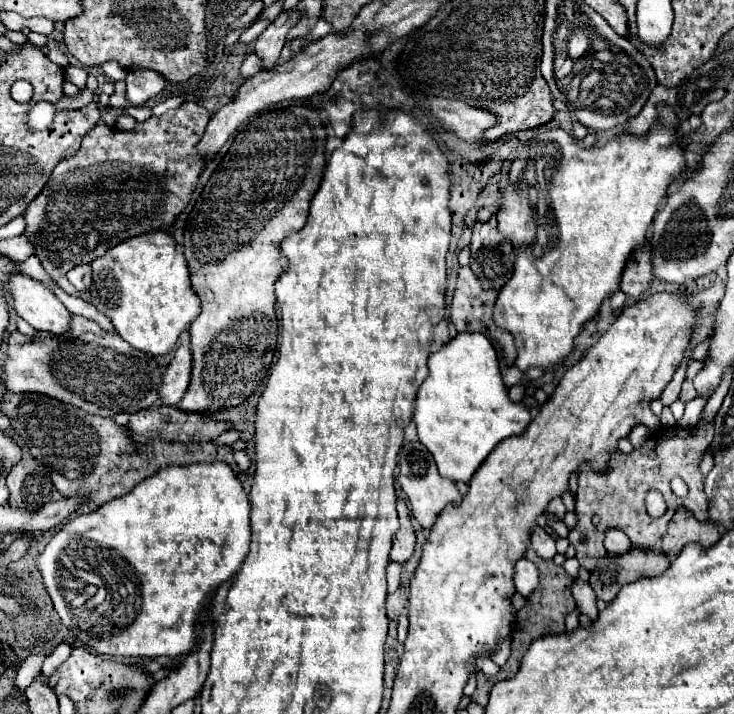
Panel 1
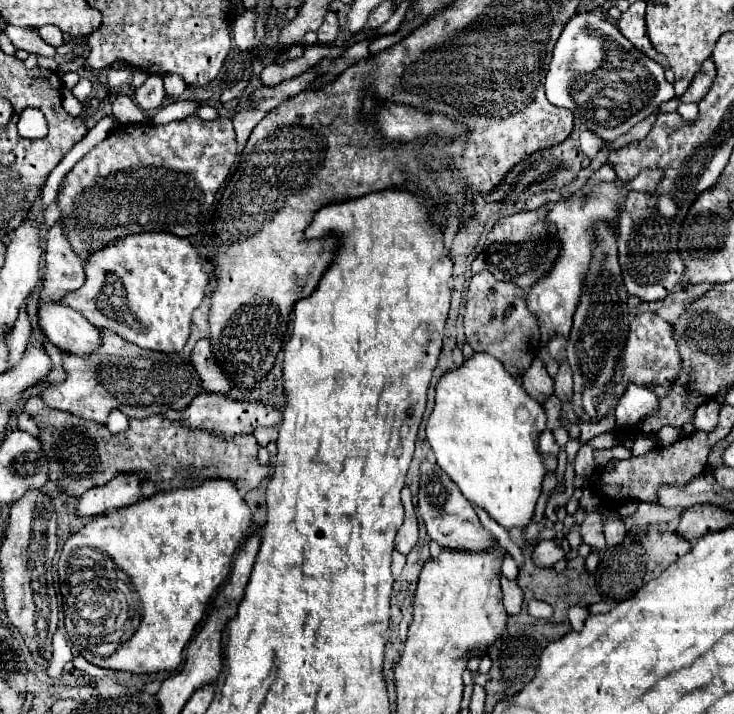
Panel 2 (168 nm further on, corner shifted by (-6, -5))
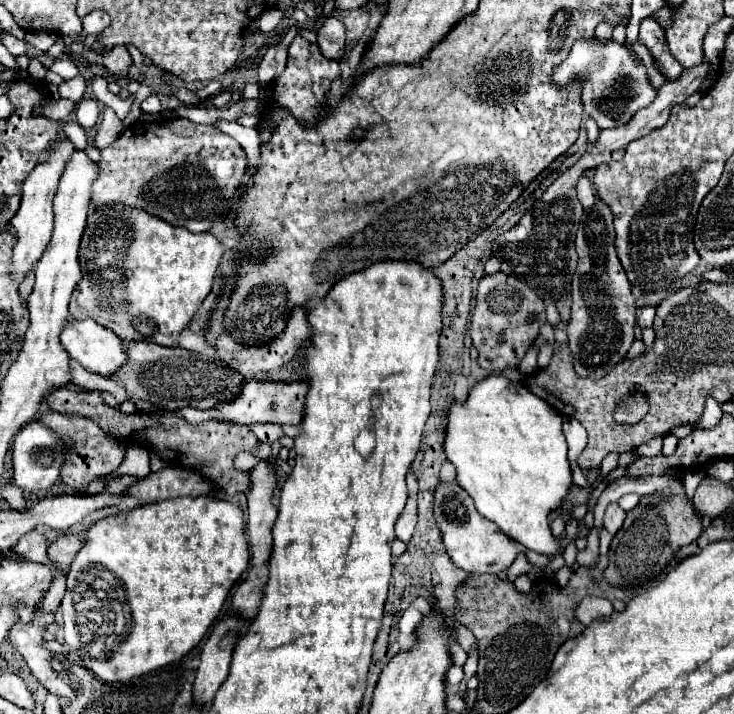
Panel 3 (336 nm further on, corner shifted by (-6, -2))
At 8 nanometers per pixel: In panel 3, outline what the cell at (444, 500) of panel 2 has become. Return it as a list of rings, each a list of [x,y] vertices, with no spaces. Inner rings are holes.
[[[441,481],[437,485],[433,499],[433,515],[437,527],[441,529],[443,547],[447,555],[457,567],[467,573],[499,573],[513,563],[517,553],[525,551],[521,543],[511,541],[503,531],[499,531],[499,527],[495,527],[495,523],[479,515],[473,505],[473,499],[457,483]]]

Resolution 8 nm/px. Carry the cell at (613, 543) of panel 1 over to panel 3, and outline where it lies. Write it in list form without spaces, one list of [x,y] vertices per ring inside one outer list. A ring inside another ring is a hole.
[[[611,503],[605,511],[605,529],[611,535],[615,535],[623,527],[623,519],[625,519],[625,511],[617,503]]]

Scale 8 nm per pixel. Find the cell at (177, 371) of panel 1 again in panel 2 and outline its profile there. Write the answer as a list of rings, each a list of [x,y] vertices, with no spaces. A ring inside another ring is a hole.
[[[201,338],[191,354],[191,362],[201,378],[201,384],[207,392],[223,392],[227,394],[233,388],[233,382],[225,378],[221,366],[215,362],[215,356],[211,354],[211,344],[207,338]]]

